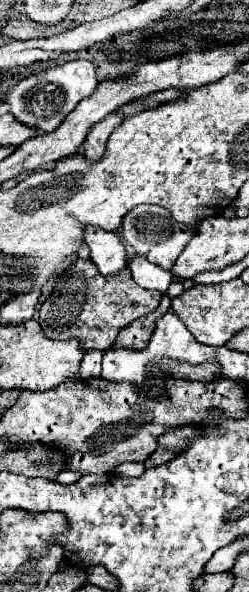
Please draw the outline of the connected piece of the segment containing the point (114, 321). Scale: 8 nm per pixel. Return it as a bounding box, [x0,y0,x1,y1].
[38,260,162,350]

